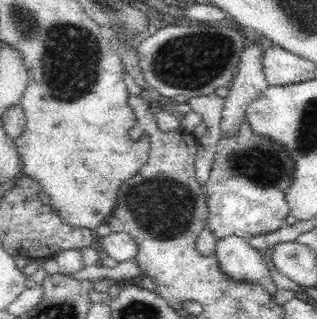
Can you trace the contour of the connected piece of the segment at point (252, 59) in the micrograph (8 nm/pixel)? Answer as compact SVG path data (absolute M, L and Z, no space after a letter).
M251 43L241 53L238 69L227 86L229 94L222 106L222 135L236 134L235 130L239 130L239 124L246 118L247 106L270 86L265 79L263 65L259 62L259 54L263 54L263 50L263 47Z

